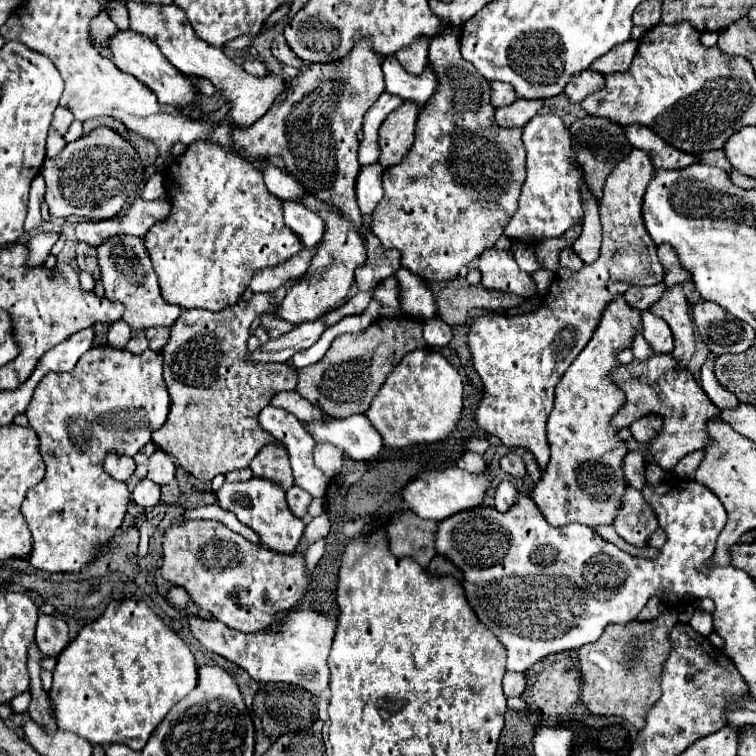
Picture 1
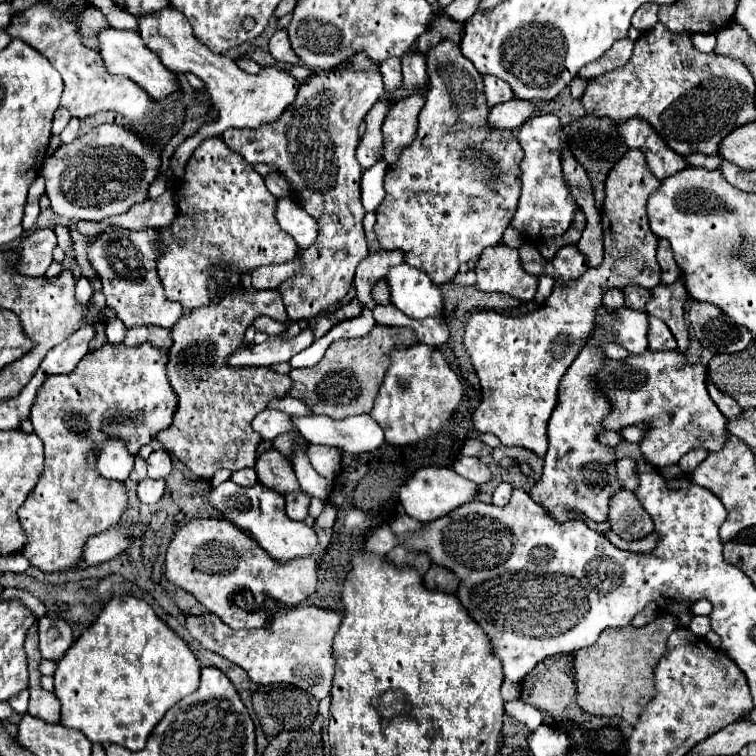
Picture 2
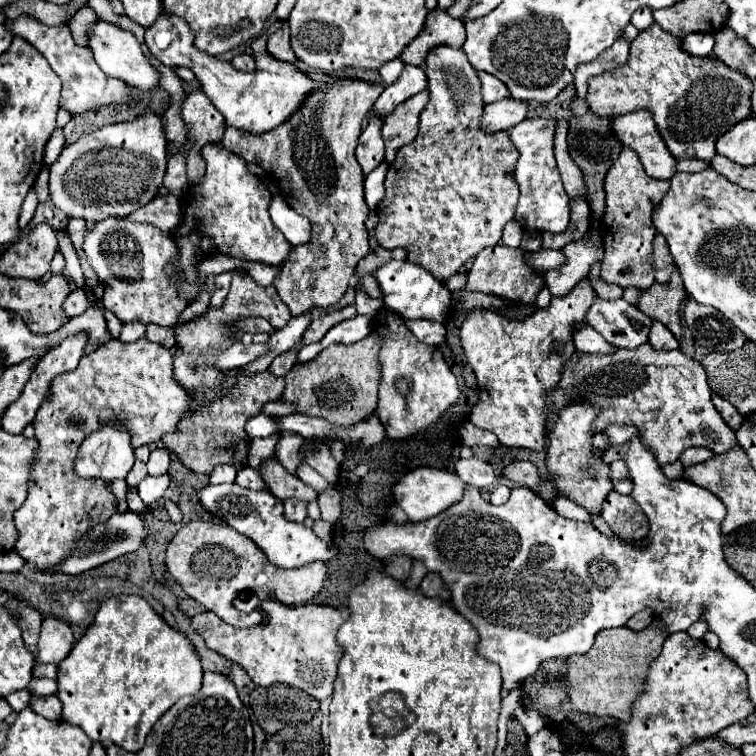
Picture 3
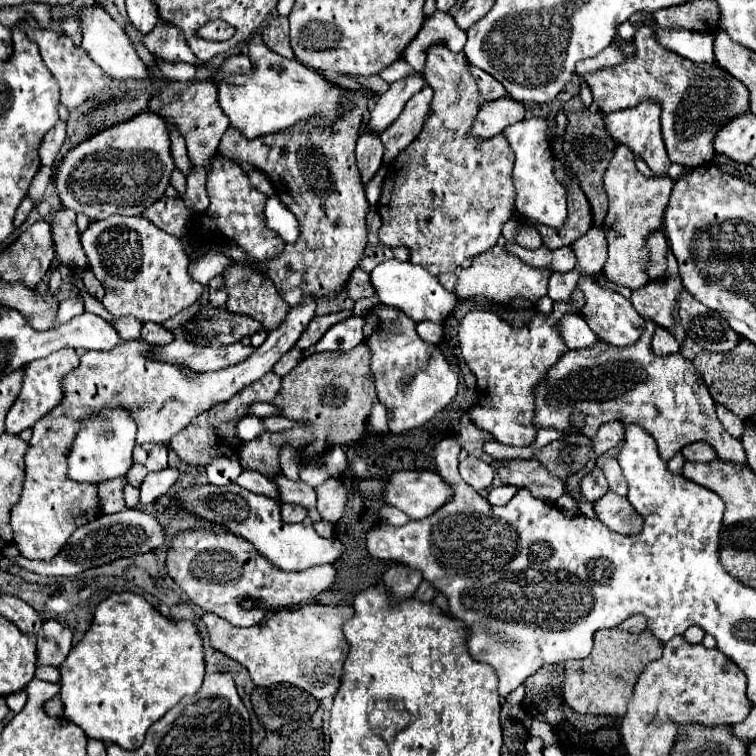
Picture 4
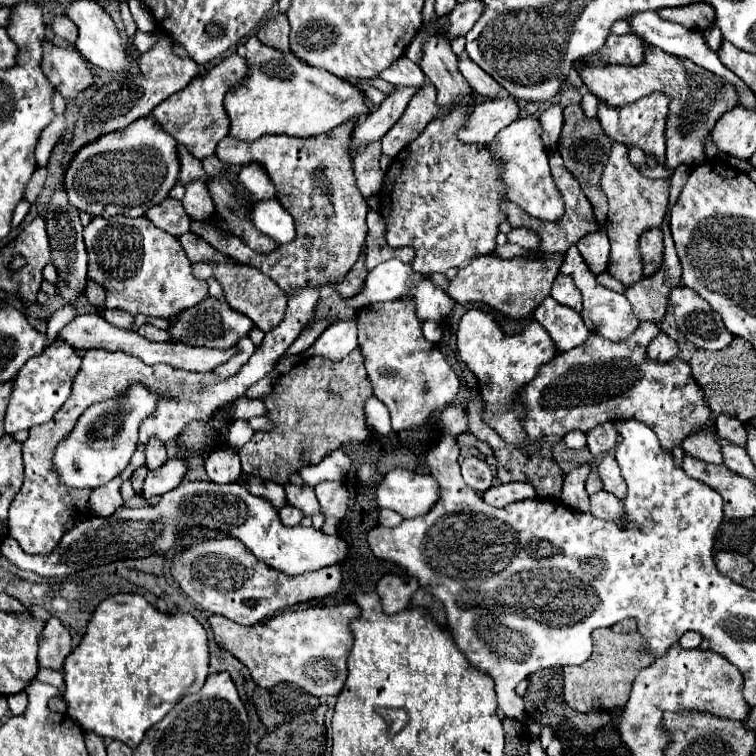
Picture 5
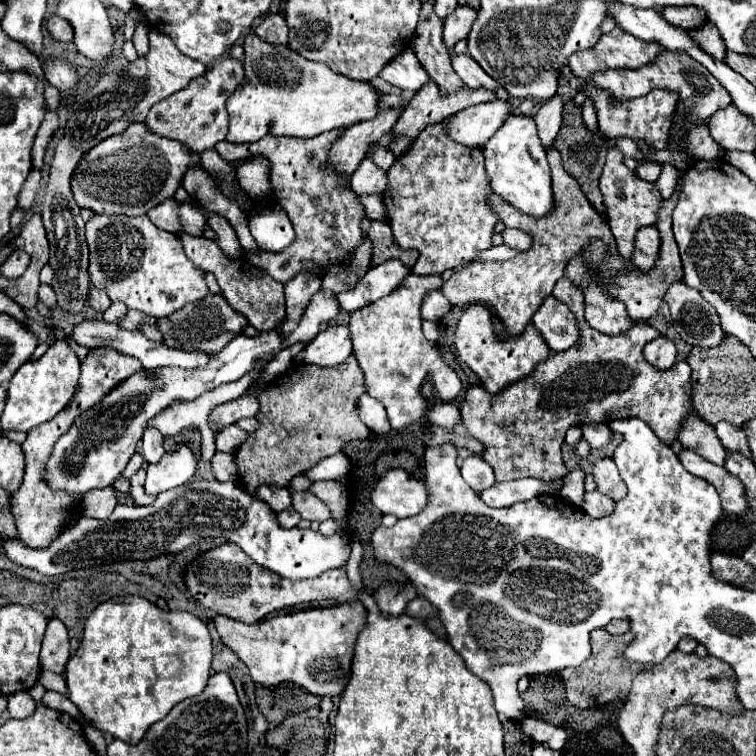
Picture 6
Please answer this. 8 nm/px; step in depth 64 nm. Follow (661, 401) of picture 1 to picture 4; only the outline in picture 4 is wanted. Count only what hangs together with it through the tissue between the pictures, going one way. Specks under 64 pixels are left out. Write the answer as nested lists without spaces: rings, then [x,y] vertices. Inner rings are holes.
[[[646,321],[646,330],[634,346],[618,348],[600,342],[594,348],[570,350],[562,356],[558,364],[550,368],[548,382],[536,388],[536,426],[566,432],[570,428],[570,414],[586,414],[588,418],[582,430],[588,438],[610,420],[638,424],[652,434],[664,462],[672,460],[684,444],[708,440],[722,460],[746,464],[742,442],[720,428],[714,400],[708,394],[700,372],[696,372],[694,362],[680,352],[668,356],[652,354],[651,338],[657,324],[650,322]]]

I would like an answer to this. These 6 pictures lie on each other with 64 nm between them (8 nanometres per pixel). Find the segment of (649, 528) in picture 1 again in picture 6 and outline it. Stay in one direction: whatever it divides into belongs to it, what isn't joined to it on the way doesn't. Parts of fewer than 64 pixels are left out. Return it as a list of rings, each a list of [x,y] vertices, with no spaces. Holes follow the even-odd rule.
[[[588,492],[582,504],[582,510],[592,518],[604,518],[614,512],[614,504],[616,502],[610,496],[604,496],[602,492]]]

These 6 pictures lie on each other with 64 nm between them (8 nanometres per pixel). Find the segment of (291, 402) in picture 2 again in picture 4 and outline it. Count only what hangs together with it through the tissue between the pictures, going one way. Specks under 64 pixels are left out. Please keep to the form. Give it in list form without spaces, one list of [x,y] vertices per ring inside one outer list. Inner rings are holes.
[[[258,402],[258,404],[252,404],[250,414],[266,418],[266,416],[276,416],[276,414],[280,414],[280,408],[276,408],[274,404],[268,404],[268,402]]]

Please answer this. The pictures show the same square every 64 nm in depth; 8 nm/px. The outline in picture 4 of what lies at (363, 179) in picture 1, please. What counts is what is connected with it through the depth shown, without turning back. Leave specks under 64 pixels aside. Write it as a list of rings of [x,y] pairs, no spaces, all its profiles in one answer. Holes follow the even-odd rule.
[[[382,166],[380,170],[378,170],[378,174],[366,184],[366,198],[368,198],[368,202],[372,204],[372,206],[376,206],[376,202],[378,202],[378,198],[380,198],[380,194],[382,194],[382,182],[384,182],[384,178],[386,178],[386,166]]]

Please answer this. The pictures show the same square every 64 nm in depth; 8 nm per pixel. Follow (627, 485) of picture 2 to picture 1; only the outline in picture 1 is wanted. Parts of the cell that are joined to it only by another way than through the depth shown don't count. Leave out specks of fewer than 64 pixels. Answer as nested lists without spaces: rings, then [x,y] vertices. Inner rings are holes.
[[[640,450],[628,452],[628,456],[624,458],[624,474],[626,474],[626,480],[632,488],[636,488],[636,490],[644,488],[644,484],[646,484],[644,470],[646,470],[644,454]]]

